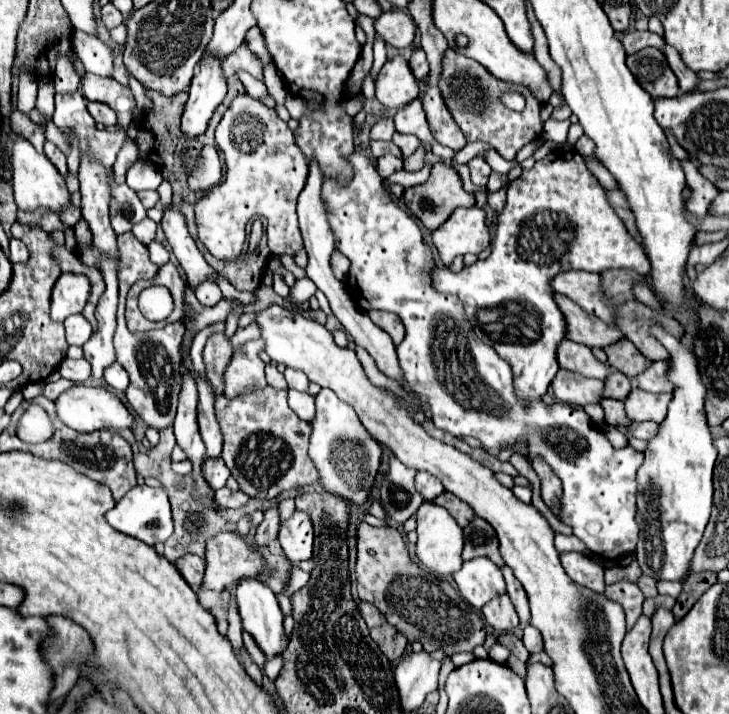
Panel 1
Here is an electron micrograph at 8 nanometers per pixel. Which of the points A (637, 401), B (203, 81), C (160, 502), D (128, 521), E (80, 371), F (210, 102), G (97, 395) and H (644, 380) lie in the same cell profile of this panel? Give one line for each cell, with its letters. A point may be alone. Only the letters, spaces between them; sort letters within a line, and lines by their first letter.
A
B F
C D
E
G
H

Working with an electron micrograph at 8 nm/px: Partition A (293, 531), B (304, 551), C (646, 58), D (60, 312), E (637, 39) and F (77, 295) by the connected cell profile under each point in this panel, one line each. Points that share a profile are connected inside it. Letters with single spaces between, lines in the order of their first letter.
A B
C
D F
E

